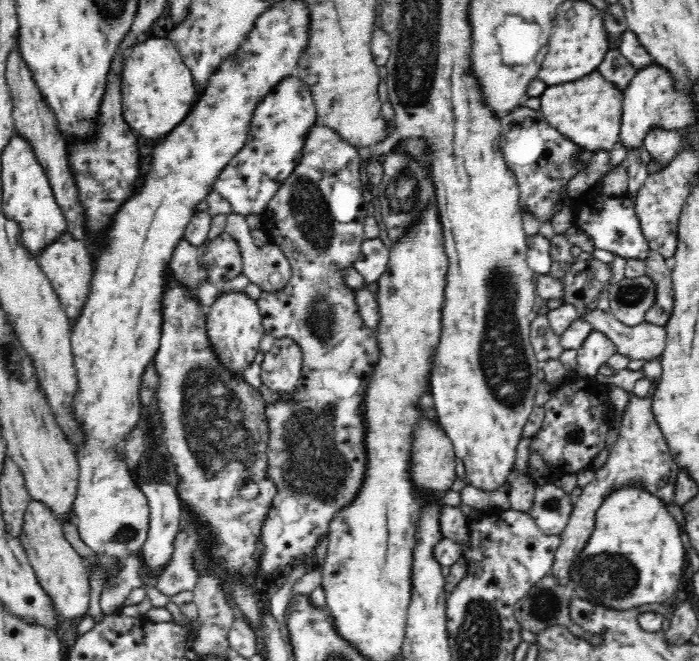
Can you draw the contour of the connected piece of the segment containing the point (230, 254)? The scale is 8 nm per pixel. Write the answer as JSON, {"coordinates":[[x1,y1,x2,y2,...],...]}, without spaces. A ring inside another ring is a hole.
{"coordinates":[[226,231,214,240,206,239,200,249,201,270,213,283,221,285,242,274,243,262,238,243]]}

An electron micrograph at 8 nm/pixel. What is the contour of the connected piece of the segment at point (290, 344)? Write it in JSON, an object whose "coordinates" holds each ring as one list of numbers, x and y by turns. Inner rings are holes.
{"coordinates":[[290,337,276,338,271,350,263,356,261,379,265,387,286,394,296,393,303,368,302,349,296,339]]}

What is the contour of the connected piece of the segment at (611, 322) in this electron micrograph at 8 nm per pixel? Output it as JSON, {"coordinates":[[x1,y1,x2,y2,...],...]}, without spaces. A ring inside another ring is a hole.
{"coordinates":[[596,308,582,319,594,326,594,331,603,332,614,344,618,354,630,360,658,360,666,348,665,327,648,322,636,326,622,324,611,310]]}

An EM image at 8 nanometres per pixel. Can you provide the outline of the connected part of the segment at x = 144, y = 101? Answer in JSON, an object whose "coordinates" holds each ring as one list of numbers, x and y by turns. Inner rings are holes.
{"coordinates":[[148,38,132,48,122,70,122,114,132,130,146,138,160,138,174,130,188,114,194,96,192,76,178,50,167,38]]}

